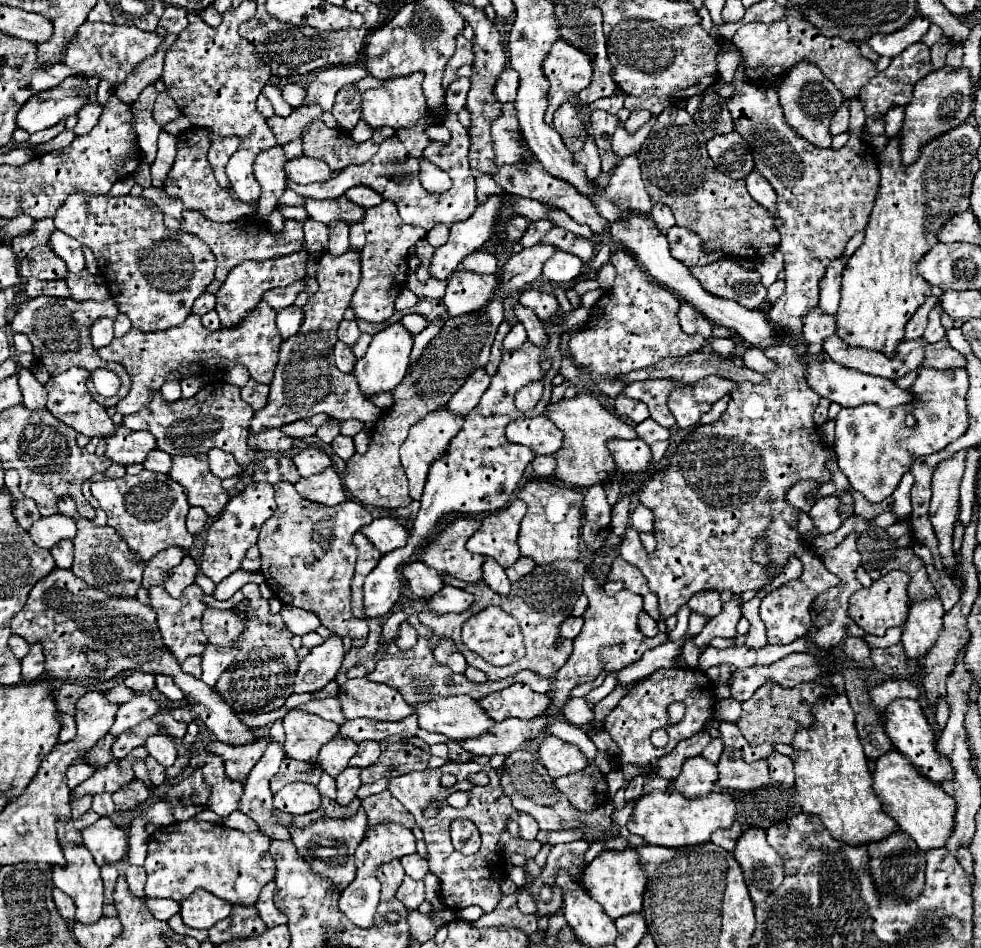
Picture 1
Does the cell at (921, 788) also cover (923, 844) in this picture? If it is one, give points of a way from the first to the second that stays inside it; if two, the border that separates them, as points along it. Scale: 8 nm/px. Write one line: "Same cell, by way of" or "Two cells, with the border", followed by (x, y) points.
Same cell, by way of (914, 816)

